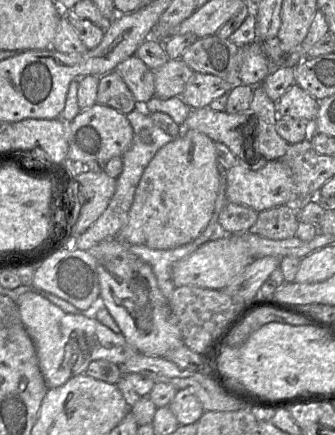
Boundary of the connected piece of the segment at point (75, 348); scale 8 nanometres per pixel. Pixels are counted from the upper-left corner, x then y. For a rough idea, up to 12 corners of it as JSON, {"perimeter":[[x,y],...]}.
{"perimeter":[[16,305],[48,388],[138,352],[88,312]]}

